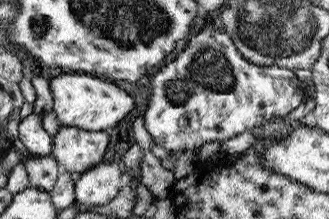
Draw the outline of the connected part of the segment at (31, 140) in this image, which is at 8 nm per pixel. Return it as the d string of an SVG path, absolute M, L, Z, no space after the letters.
M32 113L19 125L20 139L33 156L47 156L53 151L53 138L42 126L42 116Z

